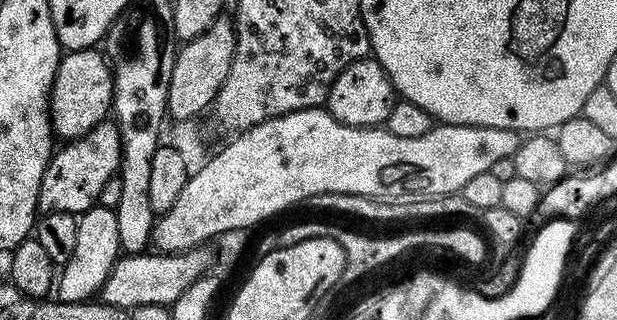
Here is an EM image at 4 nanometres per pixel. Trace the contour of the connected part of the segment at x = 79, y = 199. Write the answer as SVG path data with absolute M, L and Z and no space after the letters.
M115 121L100 122L81 138L73 138L53 153L46 172L42 176L42 188L38 192L37 211L70 212L77 216L97 205L100 201L102 184L117 177L120 168L120 127Z

